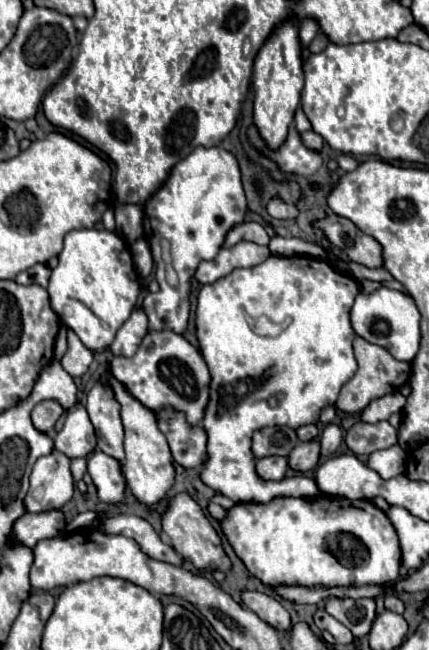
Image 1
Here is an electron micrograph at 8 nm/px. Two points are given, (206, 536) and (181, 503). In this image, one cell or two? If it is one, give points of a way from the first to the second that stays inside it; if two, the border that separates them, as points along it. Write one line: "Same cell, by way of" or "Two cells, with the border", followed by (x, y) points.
Same cell, by way of (203, 527)

